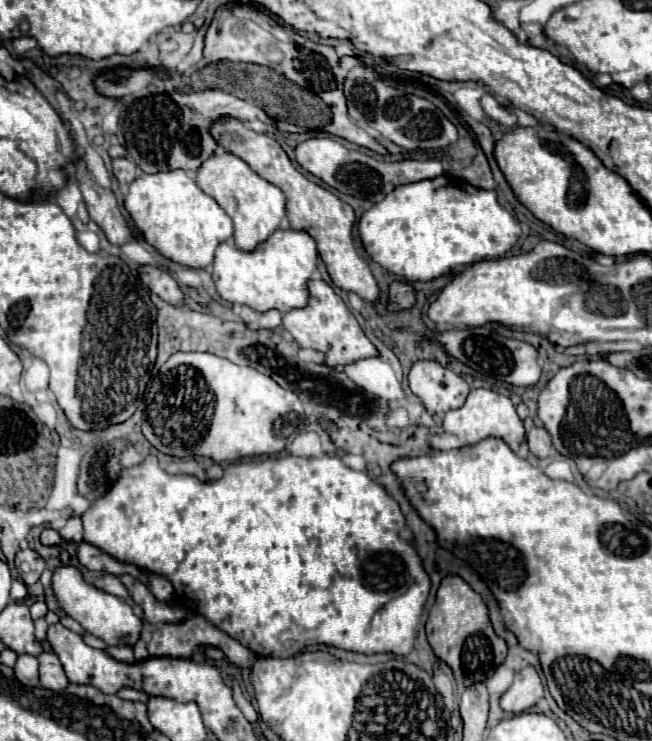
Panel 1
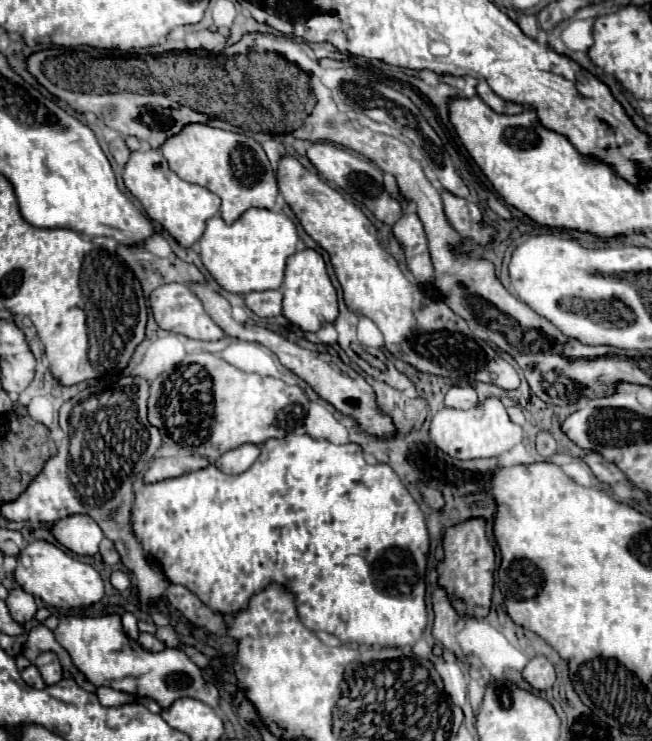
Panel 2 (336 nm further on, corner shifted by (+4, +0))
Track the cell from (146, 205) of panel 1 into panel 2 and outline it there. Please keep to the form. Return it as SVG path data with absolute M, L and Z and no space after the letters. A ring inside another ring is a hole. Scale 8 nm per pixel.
M158 149L132 151L122 173L126 189L142 203L146 215L162 225L182 247L192 247L204 233L206 219L214 217L220 209L220 197L202 185L188 183L170 171L166 159Z

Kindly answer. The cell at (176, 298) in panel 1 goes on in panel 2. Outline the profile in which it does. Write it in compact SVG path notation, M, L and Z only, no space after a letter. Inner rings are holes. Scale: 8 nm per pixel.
M166 283L166 285L160 285L158 289L154 289L150 295L150 307L152 307L156 323L166 331L182 333L186 337L200 339L200 341L218 341L218 339L226 337L226 333L210 319L202 301L184 283Z

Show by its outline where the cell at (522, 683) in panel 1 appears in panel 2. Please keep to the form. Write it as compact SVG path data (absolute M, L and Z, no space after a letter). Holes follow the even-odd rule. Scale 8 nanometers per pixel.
M542 655L534 657L534 659L524 667L522 675L524 675L524 679L526 679L534 689L540 689L540 691L550 689L550 687L554 685L554 681L556 681L554 665L552 665L546 657L542 657Z

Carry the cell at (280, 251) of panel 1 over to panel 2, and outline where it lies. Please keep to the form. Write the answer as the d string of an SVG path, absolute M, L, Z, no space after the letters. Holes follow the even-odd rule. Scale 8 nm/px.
M250 207L230 225L224 223L220 215L206 221L204 235L200 237L200 257L204 267L226 291L246 295L252 291L282 287L286 259L296 253L296 243L296 227L284 213Z

